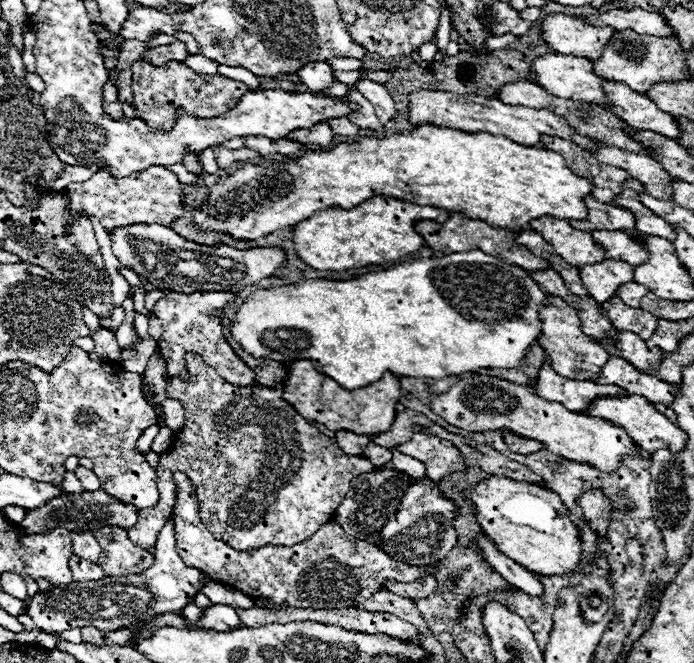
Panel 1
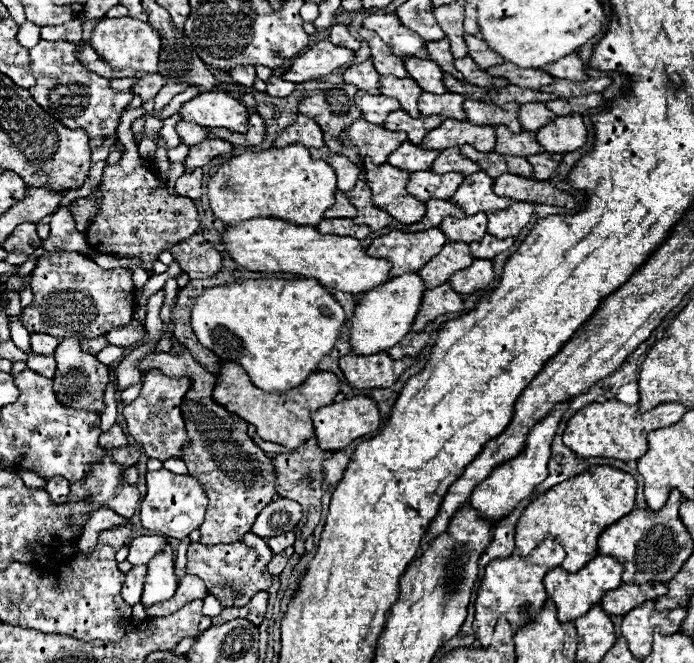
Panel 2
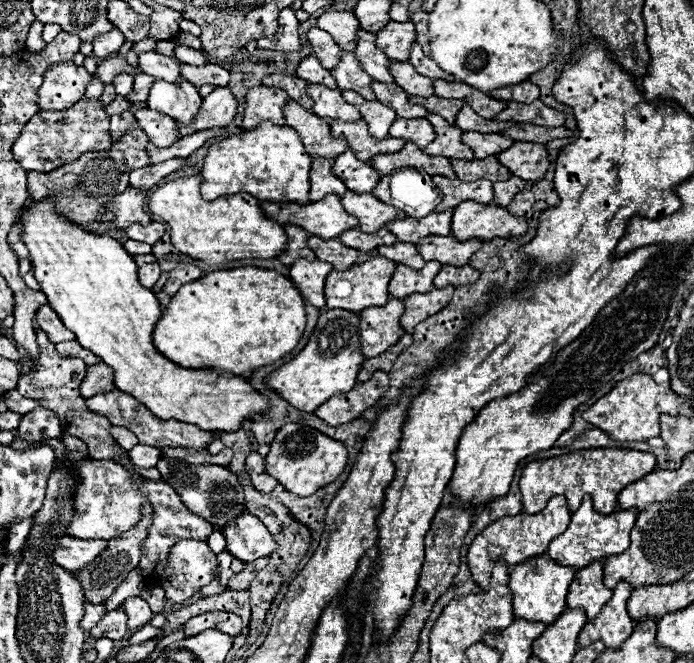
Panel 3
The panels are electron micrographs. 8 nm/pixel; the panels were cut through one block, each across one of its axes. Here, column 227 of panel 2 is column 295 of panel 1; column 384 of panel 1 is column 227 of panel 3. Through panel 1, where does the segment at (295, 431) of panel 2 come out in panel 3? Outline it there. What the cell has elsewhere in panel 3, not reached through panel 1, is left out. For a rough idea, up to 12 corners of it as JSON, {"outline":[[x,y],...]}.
{"outline":[[52,200],[22,240],[48,304],[160,420],[236,430],[268,400],[152,344],[162,314],[110,236]]}

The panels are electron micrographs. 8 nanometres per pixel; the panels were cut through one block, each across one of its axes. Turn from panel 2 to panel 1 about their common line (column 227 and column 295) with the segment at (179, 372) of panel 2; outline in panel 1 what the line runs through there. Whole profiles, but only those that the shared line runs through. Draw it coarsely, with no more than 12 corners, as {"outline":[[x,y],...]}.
{"outline":[[198,356],[168,378],[186,424],[156,468],[160,504],[172,472],[230,548],[308,540],[350,480],[344,454],[274,388],[232,386]]}

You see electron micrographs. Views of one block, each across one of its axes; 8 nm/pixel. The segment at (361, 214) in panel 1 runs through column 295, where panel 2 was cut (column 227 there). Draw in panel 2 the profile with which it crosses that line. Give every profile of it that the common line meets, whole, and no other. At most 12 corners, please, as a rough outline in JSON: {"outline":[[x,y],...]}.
{"outline":[[284,220],[222,236],[250,272],[292,272],[362,294],[392,264],[358,238]]}

